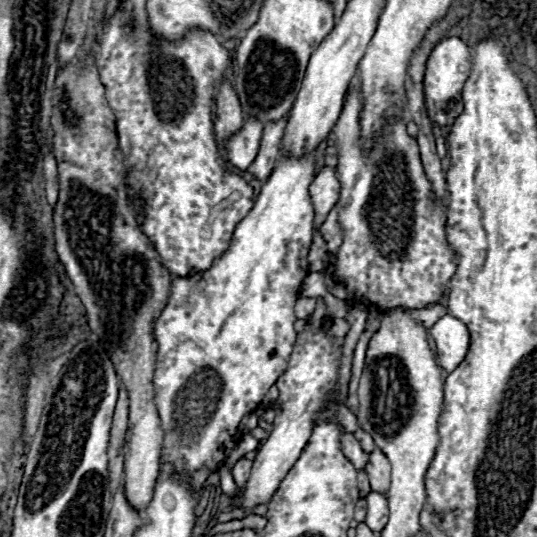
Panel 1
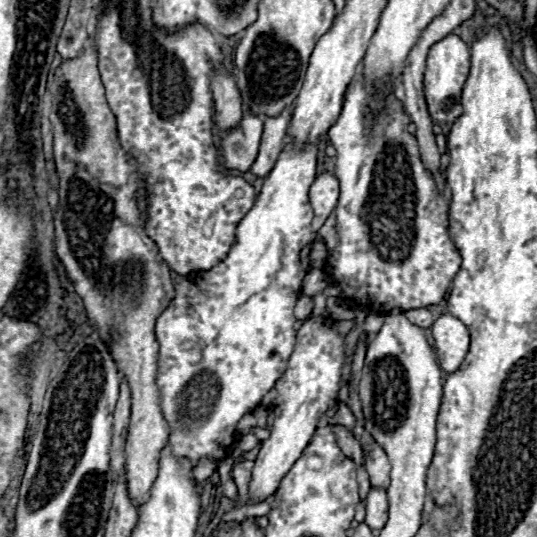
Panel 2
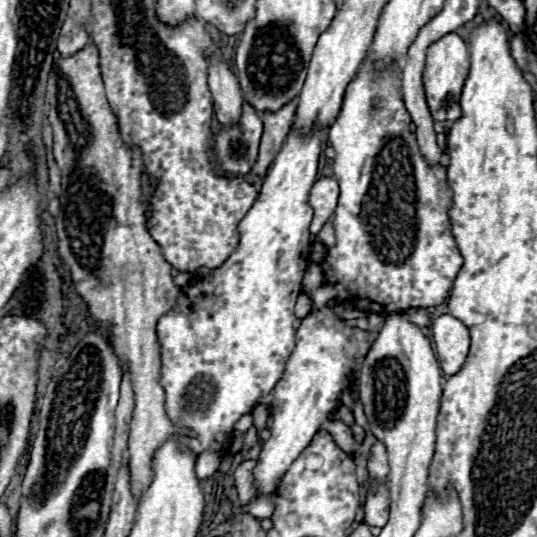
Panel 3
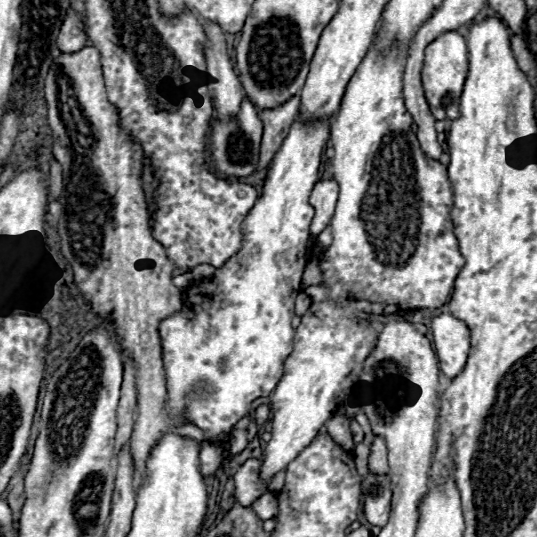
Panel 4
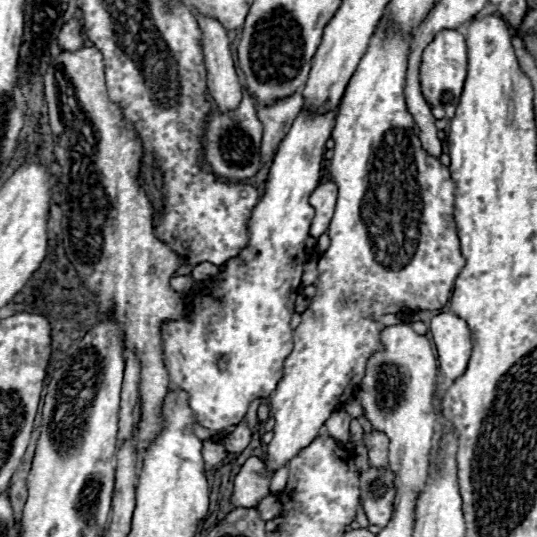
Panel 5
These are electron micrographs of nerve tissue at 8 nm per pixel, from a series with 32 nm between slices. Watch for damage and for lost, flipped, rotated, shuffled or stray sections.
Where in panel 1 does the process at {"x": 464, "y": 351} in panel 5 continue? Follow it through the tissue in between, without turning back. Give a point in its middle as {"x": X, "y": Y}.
{"x": 451, "y": 335}

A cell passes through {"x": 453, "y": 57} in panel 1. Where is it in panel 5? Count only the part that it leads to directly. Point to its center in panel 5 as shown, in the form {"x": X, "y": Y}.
{"x": 444, "y": 68}

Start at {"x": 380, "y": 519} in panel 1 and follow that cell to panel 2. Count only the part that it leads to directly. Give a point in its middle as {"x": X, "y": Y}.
{"x": 377, "y": 500}

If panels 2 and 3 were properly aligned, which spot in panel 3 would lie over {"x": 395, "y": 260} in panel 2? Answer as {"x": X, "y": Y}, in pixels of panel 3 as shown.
{"x": 395, "y": 260}

